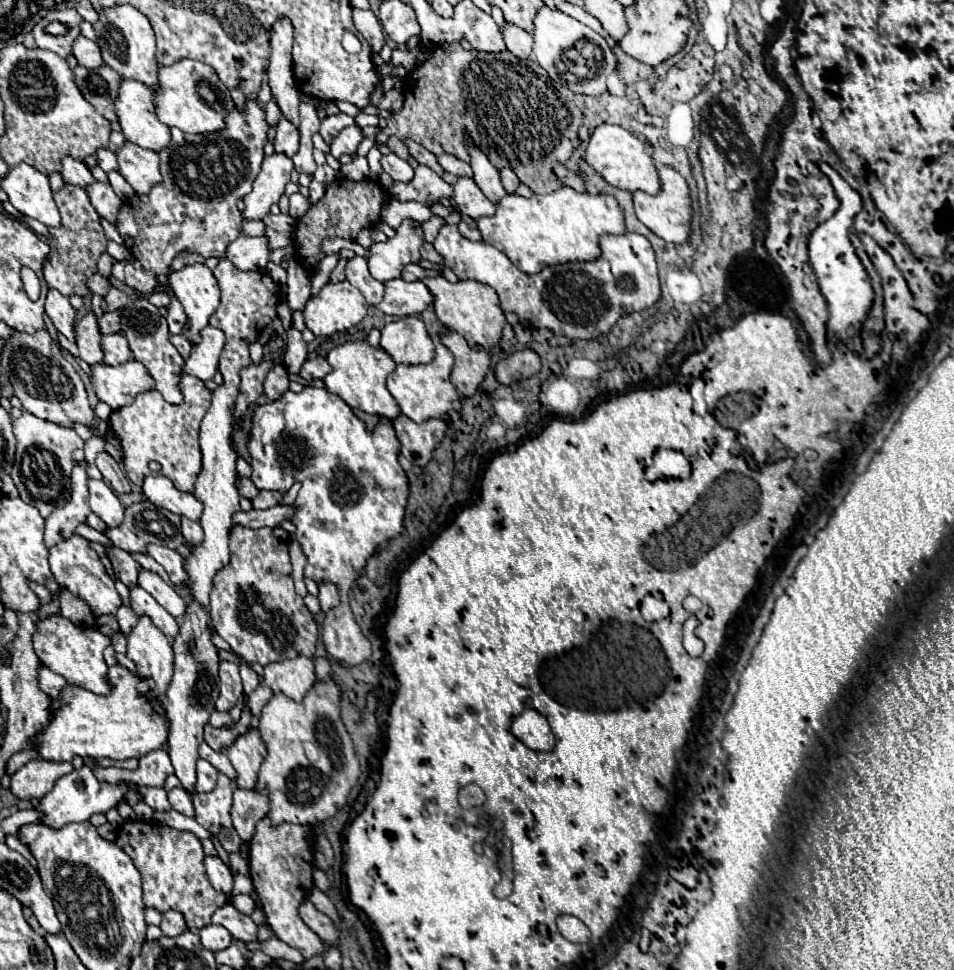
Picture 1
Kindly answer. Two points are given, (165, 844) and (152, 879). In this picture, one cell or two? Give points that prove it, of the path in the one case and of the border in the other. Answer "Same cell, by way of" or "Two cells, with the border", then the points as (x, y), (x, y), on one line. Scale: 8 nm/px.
Same cell, by way of (166, 868), (146, 874)

